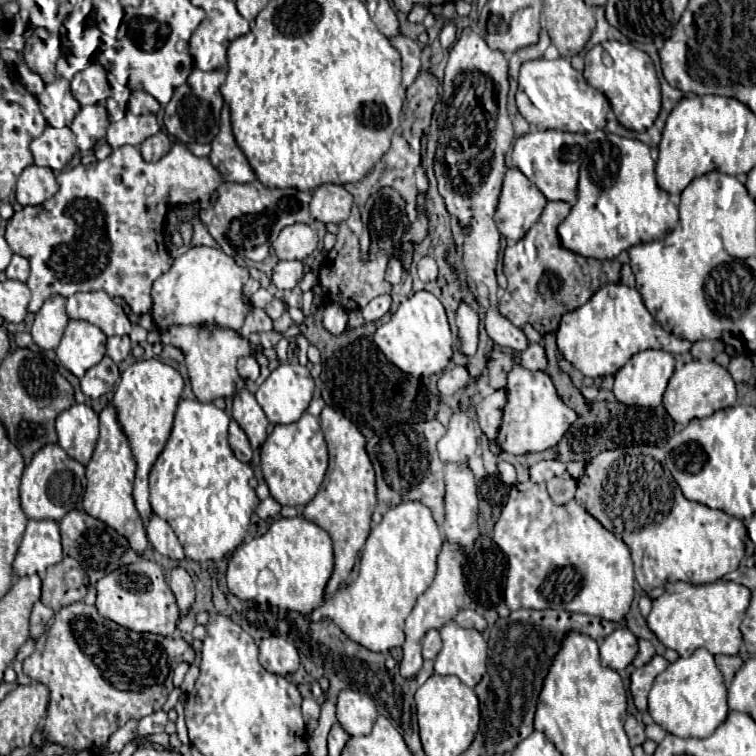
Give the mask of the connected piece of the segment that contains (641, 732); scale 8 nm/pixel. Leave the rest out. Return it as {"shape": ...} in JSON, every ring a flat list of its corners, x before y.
{"shape":[[629,715,625,721,625,733,629,737,631,747,641,745,645,741,645,725,641,721,637,721,633,715]]}

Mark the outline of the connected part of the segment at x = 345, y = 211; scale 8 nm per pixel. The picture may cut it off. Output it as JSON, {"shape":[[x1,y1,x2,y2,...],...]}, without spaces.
{"shape":[[321,185,313,191,313,199,309,203,311,217,321,223,341,223,349,217,353,205,351,193,341,185]]}

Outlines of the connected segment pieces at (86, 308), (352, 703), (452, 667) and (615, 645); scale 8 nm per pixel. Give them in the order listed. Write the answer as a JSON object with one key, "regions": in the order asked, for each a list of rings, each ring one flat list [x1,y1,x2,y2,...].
{"regions":[[[105,291,93,293,75,293,67,299,69,319,83,319,99,327,107,337,111,335,129,335,131,323,125,311,113,303]],[[351,689,339,693,337,721,349,735,369,735,375,719,377,707,369,697]],[[451,621,441,629,441,639,443,647,435,657,435,673,455,675,467,687,475,687,487,671,487,643,481,633]],[[617,629,599,645,601,663,615,671,625,669,637,655,637,637,629,629]]]}

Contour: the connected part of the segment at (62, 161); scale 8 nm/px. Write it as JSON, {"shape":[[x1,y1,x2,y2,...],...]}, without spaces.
{"shape":[[47,125,43,135,31,143,31,153,35,157,35,163,41,167,49,167,55,173,59,173,71,161,75,151,77,145,73,131,69,127,55,129]]}

